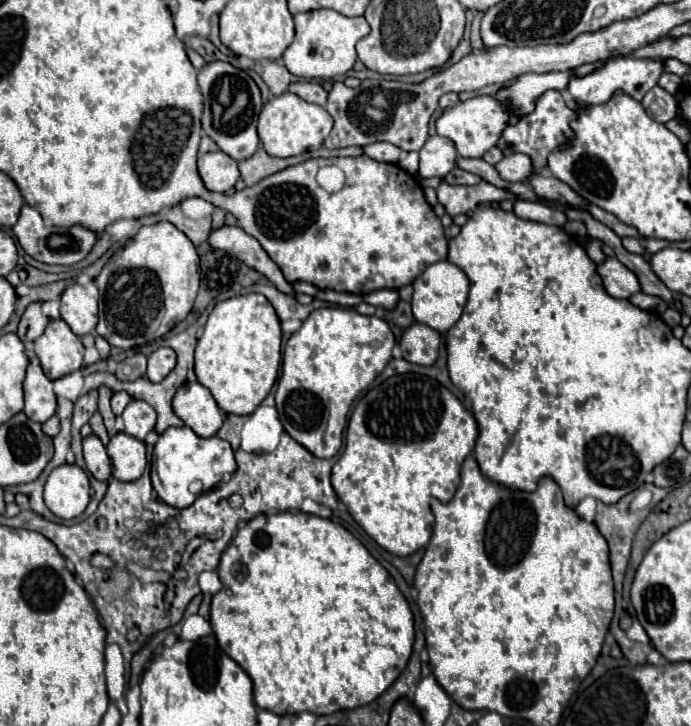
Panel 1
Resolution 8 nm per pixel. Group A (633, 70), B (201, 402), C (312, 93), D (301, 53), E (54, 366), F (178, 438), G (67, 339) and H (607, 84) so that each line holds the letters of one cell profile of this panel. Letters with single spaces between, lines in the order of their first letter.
A H
B
C
D
E G
F

